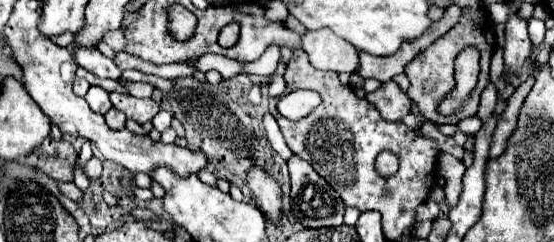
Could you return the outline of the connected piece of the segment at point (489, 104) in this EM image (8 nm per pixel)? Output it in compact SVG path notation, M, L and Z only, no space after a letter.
M489 81L489 85L486 86L481 94L481 100L477 112L477 116L481 119L482 123L485 123L485 121L491 117L496 102L497 87L495 87L495 83L493 83L493 81Z

